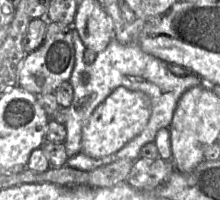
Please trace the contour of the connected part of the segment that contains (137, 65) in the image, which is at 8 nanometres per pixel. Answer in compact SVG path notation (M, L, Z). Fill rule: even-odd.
M75 27L72 28L72 36L75 47L75 65L69 82L73 87L74 95L69 106L69 115L64 124L67 130L64 142L68 160L66 165L90 172L98 167L113 163L122 159L135 161L144 145L154 142L156 135L162 128L169 128L174 111L181 96L190 88L202 85L202 78L196 74L178 76L168 69L168 63L151 54L144 52L137 44L122 44L115 38L107 48L98 53L93 63L87 63L84 58L86 47ZM83 73L89 74L89 81L82 81ZM126 87L130 90L142 91L151 100L152 112L148 124L144 130L127 143L122 149L113 155L103 158L93 158L82 152L82 131L94 110L117 88Z

